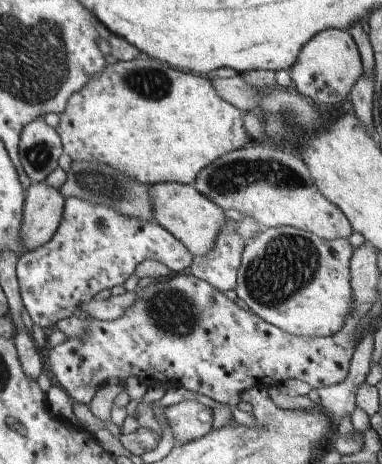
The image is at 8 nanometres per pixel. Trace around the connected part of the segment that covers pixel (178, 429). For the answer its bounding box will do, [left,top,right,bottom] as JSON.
[164,400,213,442]

